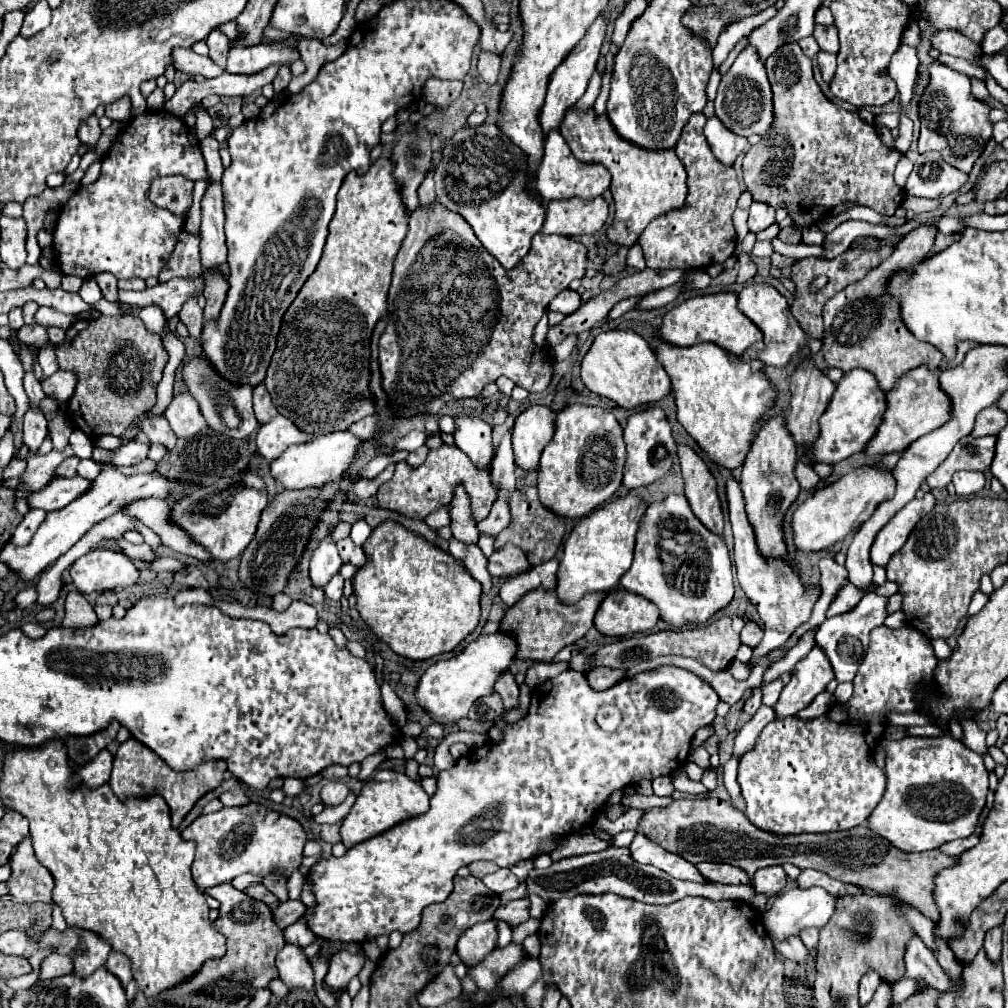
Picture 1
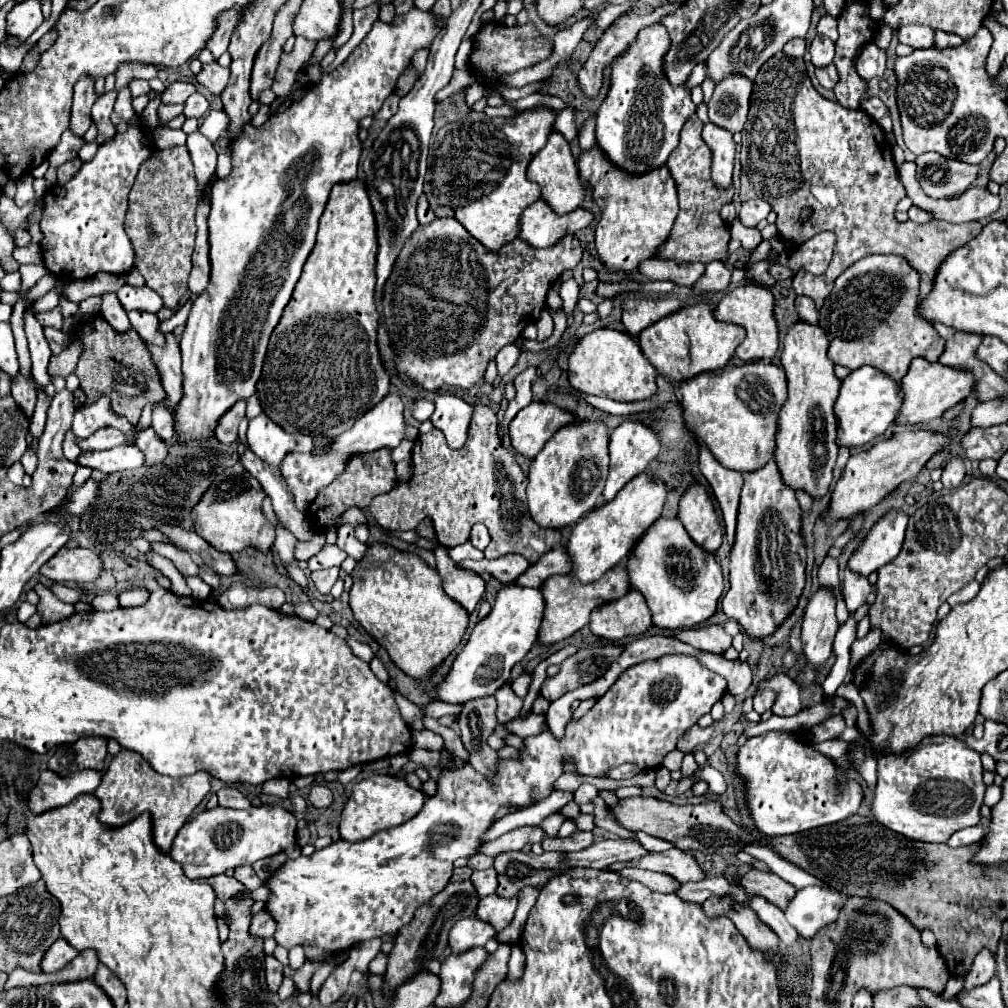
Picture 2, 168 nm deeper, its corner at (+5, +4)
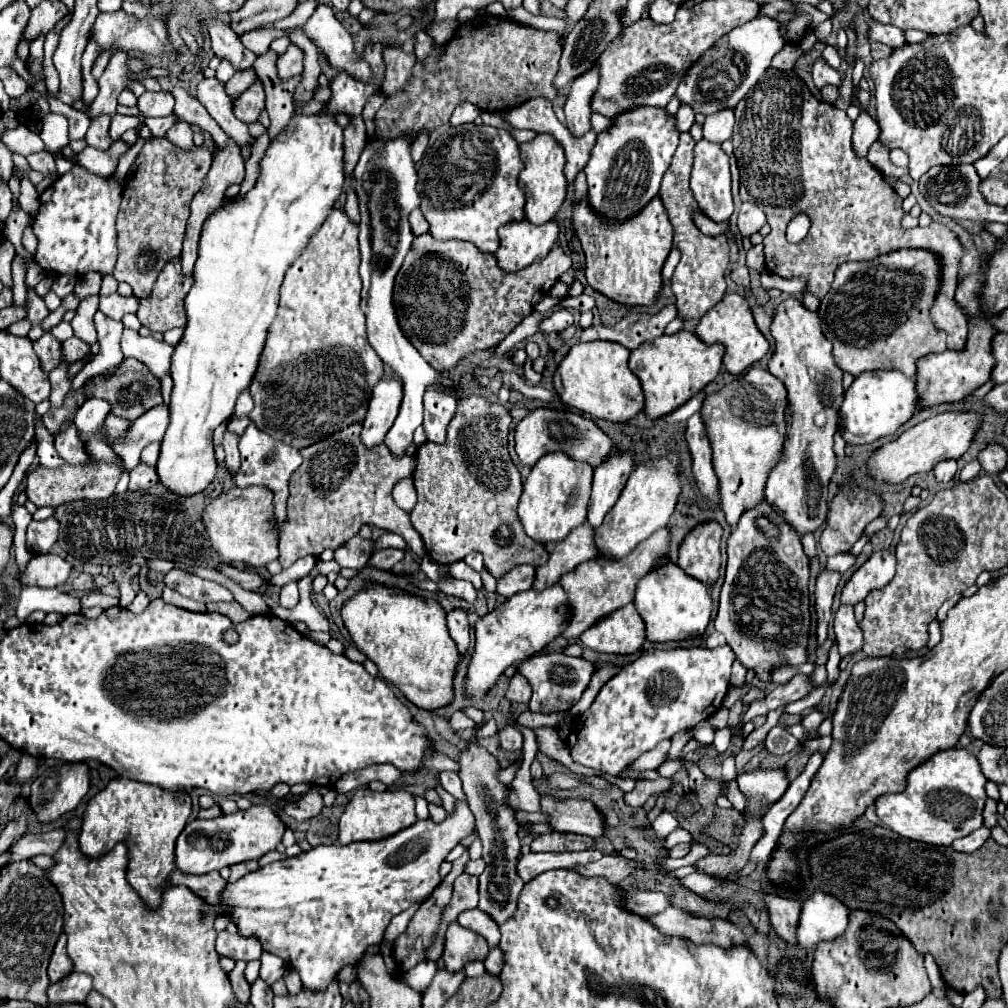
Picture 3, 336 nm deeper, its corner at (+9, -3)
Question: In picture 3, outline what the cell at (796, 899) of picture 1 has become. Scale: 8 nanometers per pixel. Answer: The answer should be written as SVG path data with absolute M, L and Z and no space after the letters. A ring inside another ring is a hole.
M815 891L805 903L801 911L801 921L797 927L799 947L815 949L821 941L831 941L841 937L847 929L849 909L833 895L823 891Z

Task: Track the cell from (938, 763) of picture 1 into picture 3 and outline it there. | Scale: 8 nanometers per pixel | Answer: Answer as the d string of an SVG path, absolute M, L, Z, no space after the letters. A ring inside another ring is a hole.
M945 749L909 773L903 793L881 795L875 803L877 817L901 837L931 845L951 845L955 839L983 825L985 783L985 775L973 753L967 749Z

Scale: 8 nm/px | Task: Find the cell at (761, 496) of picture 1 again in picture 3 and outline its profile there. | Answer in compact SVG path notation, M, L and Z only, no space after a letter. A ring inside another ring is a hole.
M761 503L745 511L737 529L727 541L727 573L721 589L721 605L715 617L715 629L725 635L727 645L743 667L755 671L761 681L771 681L771 673L781 665L803 665L807 661L809 643L809 559L803 553L801 539L793 529L769 507Z

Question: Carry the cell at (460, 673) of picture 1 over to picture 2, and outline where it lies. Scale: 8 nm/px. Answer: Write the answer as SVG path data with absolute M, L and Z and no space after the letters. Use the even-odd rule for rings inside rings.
M519 586L499 590L491 614L473 628L467 644L453 660L451 670L437 684L435 688L437 698L447 704L465 704L469 700L495 694L499 686L509 682L511 668L517 662L521 662L523 656L529 652L529 648L535 644L541 618L543 618L543 598L539 590Z

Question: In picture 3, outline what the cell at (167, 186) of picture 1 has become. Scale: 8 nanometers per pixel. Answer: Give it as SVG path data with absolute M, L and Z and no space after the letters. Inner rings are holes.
M165 137L145 141L141 153L135 157L125 177L123 201L117 213L119 257L113 269L113 277L129 283L135 297L149 295L163 265L173 257L179 257L189 219L189 205L201 189L209 167L211 151L207 147L179 149Z

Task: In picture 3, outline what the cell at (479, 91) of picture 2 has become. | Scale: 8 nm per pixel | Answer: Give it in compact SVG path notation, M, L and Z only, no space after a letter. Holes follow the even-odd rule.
M461 103L461 105L455 107L449 123L451 123L453 127L465 125L465 123L473 123L473 121L479 117L479 113L481 113L481 111L479 111L475 105L471 105L471 103Z

